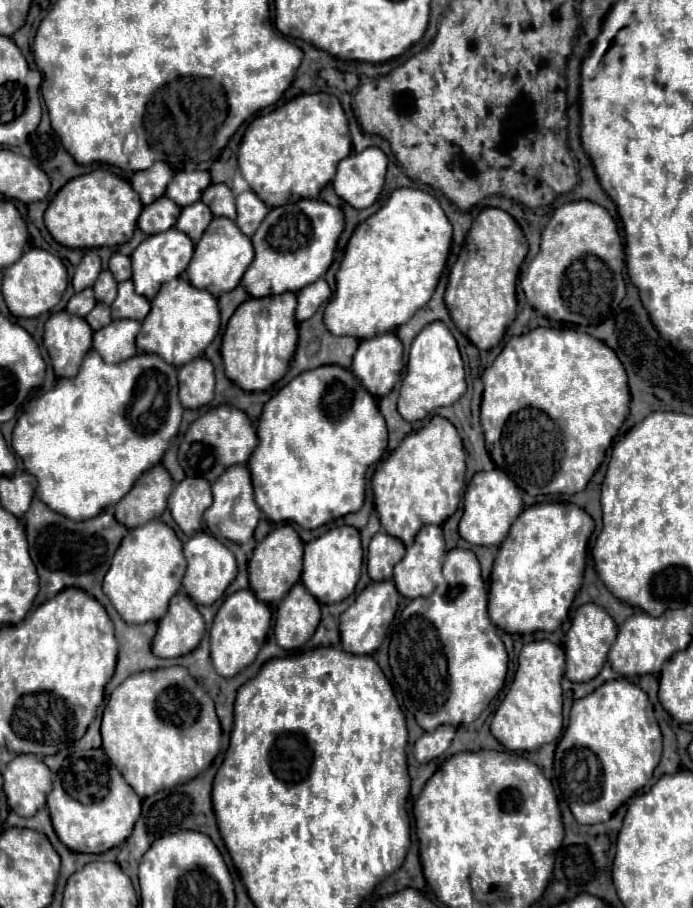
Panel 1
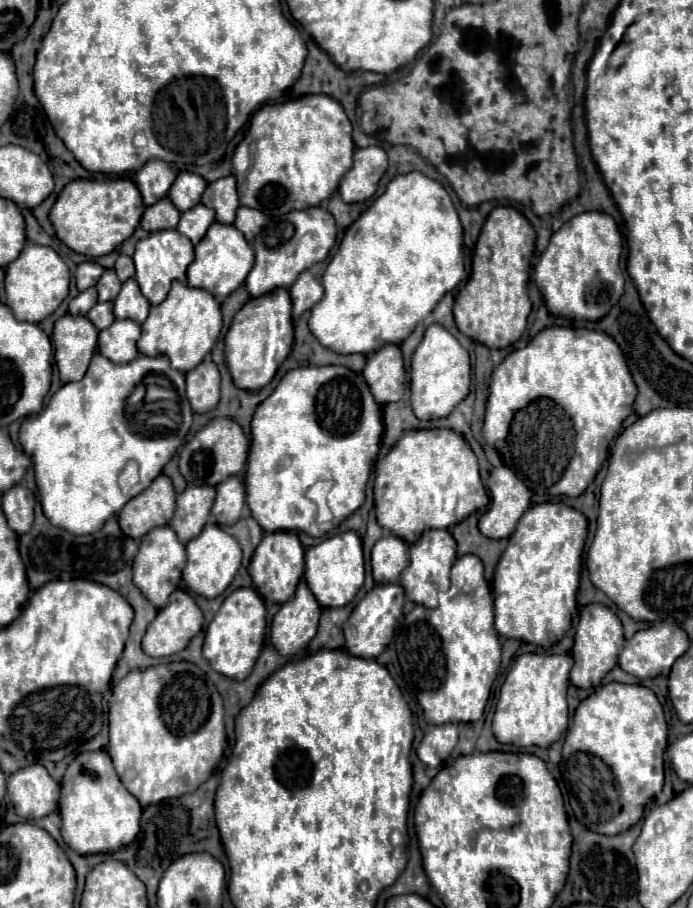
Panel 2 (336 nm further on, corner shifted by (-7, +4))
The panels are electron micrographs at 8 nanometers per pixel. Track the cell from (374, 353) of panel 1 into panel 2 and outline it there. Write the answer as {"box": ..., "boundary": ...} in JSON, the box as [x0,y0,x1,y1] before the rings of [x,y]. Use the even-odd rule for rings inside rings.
{"box":[362,345,406,405],"boundary":[[[384,345],[384,349],[372,353],[362,375],[378,405],[400,401],[404,395],[406,369],[398,345]]]}

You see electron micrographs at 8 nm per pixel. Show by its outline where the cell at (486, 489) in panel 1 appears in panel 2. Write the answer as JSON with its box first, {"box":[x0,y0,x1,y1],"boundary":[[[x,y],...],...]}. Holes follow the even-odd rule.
{"box":[478,467,532,539],"boundary":[[[496,467],[488,479],[490,505],[478,527],[490,539],[506,539],[514,533],[520,517],[530,507],[532,493],[508,467]]]}

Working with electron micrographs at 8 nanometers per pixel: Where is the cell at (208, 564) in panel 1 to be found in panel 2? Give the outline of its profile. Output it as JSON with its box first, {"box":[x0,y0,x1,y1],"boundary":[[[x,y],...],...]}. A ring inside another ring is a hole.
{"box":[182,523,242,599],"boundary":[[[208,523],[198,537],[186,543],[186,557],[188,557],[188,563],[182,571],[182,579],[186,587],[196,595],[214,599],[226,591],[234,575],[238,573],[240,563],[242,563],[242,549],[232,535],[222,531],[216,523]]]}

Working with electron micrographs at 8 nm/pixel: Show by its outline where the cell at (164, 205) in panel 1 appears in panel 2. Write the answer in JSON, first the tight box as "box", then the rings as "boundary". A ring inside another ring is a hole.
{"box":[140,197,180,231],"boundary":[[[164,197],[164,201],[146,207],[140,227],[146,231],[174,229],[178,225],[178,219],[180,219],[180,211],[172,205],[172,201],[168,201],[168,197]]]}

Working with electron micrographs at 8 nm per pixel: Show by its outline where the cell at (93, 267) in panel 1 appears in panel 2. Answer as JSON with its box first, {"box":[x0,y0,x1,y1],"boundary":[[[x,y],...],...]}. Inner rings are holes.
{"box":[76,261,104,291],"boundary":[[[94,261],[80,263],[78,271],[76,271],[76,287],[78,287],[78,291],[84,291],[84,289],[96,285],[96,281],[100,279],[102,273],[104,273],[104,267],[94,263]]]}

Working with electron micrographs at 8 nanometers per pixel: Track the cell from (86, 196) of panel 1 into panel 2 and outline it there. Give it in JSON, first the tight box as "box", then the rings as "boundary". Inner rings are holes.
{"box":[50,179,144,257],"boundary":[[[74,179],[62,189],[60,197],[50,209],[50,221],[54,225],[56,237],[72,251],[86,257],[102,257],[118,249],[118,245],[134,233],[142,213],[144,203],[140,191],[130,179]]]}

